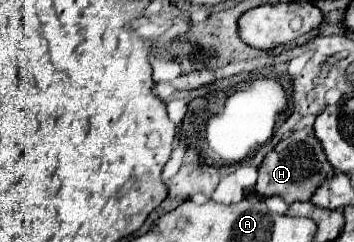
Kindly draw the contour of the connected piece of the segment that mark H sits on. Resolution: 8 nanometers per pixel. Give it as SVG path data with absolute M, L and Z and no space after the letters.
M301 129L291 133L287 139L281 139L273 151L269 151L259 167L259 179L255 185L255 191L263 197L271 197L271 195L279 195L283 197L289 205L293 201L309 201L311 193L315 193L315 189L333 175L331 163L327 161L327 157L323 157L323 149L319 149L319 141L315 141L313 129Z

